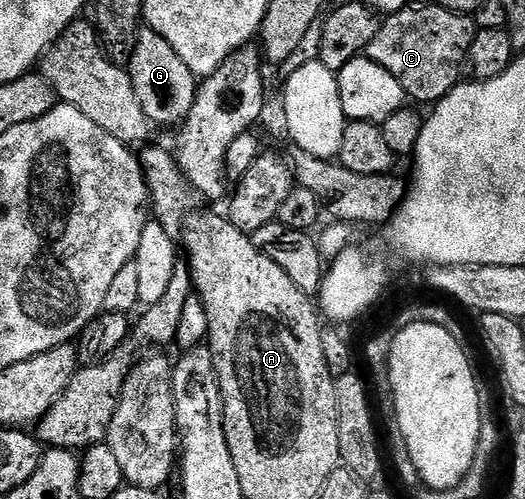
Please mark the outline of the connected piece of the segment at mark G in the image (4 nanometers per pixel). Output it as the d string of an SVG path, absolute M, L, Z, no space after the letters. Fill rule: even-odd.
M141 29L136 36L134 52L127 60L126 69L132 75L138 104L142 104L142 112L146 112L153 127L179 127L187 121L196 100L198 75L190 72L186 64L182 64L182 56L178 56L178 52L174 52L174 48L170 48L170 44L166 44L166 40L158 36L158 32Z

